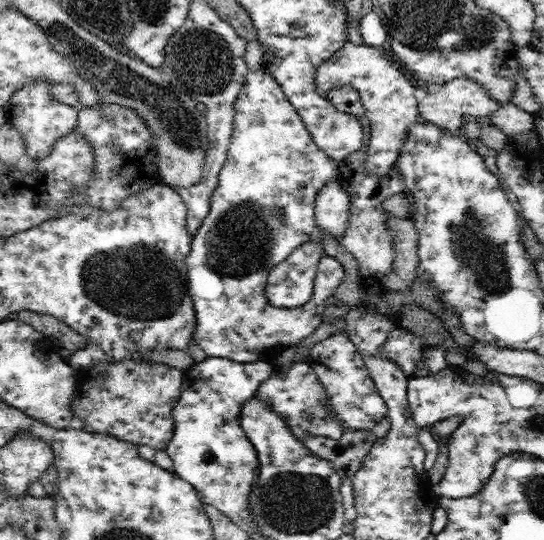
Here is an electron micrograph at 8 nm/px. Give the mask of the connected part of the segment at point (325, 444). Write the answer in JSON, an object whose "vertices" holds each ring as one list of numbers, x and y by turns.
{"vertices":[[364,429,346,430,338,439,312,434,306,434,303,439,310,451,334,464,334,471,340,476,345,519,350,522,356,519,353,477,377,439,372,430]]}

